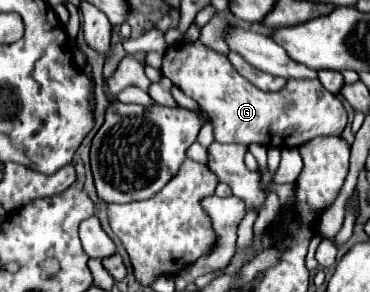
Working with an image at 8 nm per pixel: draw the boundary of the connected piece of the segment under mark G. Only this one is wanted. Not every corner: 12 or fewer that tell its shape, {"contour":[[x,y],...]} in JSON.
{"contour":[[199,41],[169,47],[163,75],[221,143],[299,147],[341,135],[343,103],[317,79],[277,93]]}

